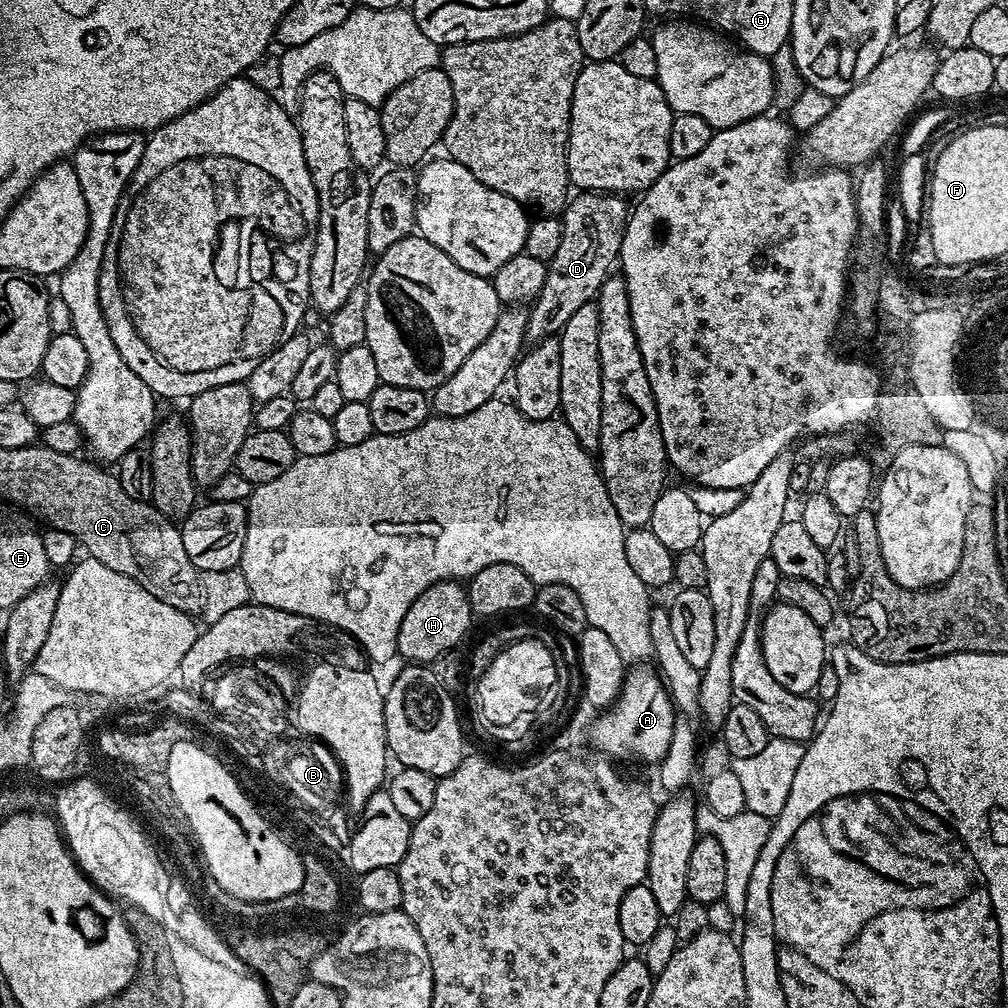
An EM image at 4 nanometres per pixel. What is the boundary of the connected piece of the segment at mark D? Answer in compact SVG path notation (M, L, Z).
M580 190L565 204L559 217L562 243L558 245L554 258L547 263L546 282L540 295L528 308L525 341L553 339L581 306L595 301L602 282L606 282L620 258L622 238L630 215L630 204L624 200L627 199L615 192Z

